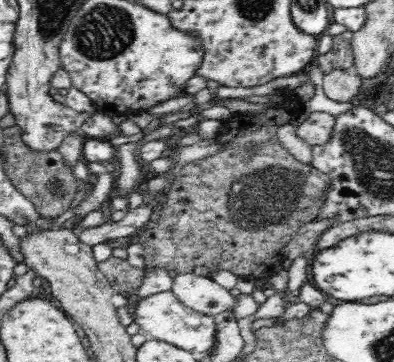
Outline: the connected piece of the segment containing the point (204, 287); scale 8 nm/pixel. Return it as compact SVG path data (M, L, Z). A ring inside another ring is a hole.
M181 274L174 278L172 291L182 304L205 315L216 316L234 304L234 296L209 276Z

